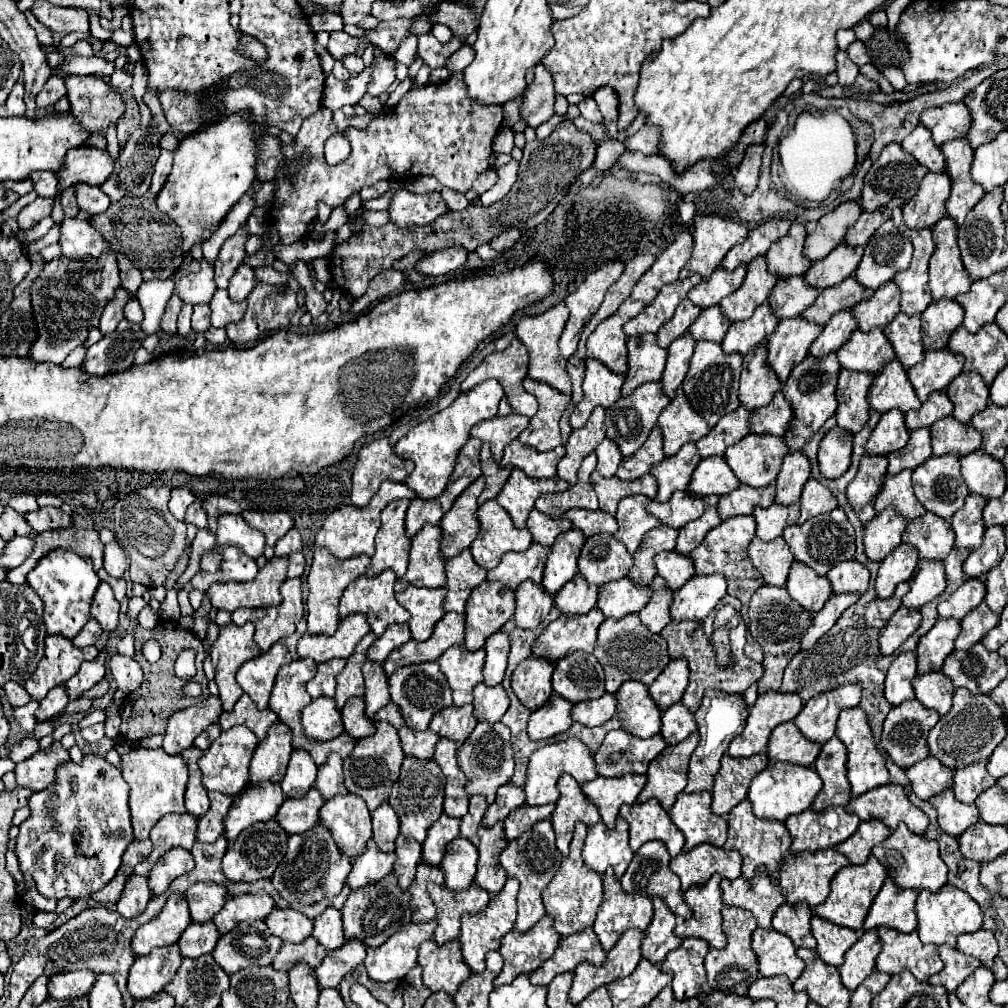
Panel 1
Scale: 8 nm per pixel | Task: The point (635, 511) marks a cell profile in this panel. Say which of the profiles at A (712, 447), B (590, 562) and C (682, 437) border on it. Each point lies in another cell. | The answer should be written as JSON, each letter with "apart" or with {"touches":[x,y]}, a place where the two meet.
{"A":"apart","B":{"touches":[622,543]},"C":"apart"}

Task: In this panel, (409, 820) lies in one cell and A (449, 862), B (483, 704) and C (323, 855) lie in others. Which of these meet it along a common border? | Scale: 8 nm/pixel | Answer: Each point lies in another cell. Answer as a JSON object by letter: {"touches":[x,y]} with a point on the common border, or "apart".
{"A":"apart","B":"apart","C":"apart"}

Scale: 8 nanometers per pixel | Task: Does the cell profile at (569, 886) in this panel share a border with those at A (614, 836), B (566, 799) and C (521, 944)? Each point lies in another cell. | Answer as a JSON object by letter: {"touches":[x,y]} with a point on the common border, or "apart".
{"A":{"touches":[582,857]},"B":{"touches":[573,834]},"C":{"touches":[553,926]}}

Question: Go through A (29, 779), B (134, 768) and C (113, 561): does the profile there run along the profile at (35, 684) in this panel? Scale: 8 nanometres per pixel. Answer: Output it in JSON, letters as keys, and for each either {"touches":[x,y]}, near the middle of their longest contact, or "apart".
{"A":"apart","B":"apart","C":"apart"}

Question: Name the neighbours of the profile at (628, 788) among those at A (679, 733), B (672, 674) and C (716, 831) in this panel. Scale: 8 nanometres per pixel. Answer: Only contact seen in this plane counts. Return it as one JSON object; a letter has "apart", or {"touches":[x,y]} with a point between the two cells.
{"A":"apart","B":"apart","C":"apart"}

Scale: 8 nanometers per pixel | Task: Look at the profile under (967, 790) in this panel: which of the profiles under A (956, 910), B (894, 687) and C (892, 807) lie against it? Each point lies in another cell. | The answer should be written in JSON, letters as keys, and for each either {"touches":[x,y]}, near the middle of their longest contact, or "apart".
{"A":"apart","B":"apart","C":"apart"}

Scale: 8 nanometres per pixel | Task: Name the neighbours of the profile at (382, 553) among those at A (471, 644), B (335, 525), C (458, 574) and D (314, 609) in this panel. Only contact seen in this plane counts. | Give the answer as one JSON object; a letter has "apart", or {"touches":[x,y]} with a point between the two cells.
{"A":"apart","B":{"touches":[380,521]},"C":"apart","D":{"touches":[367,566]}}

